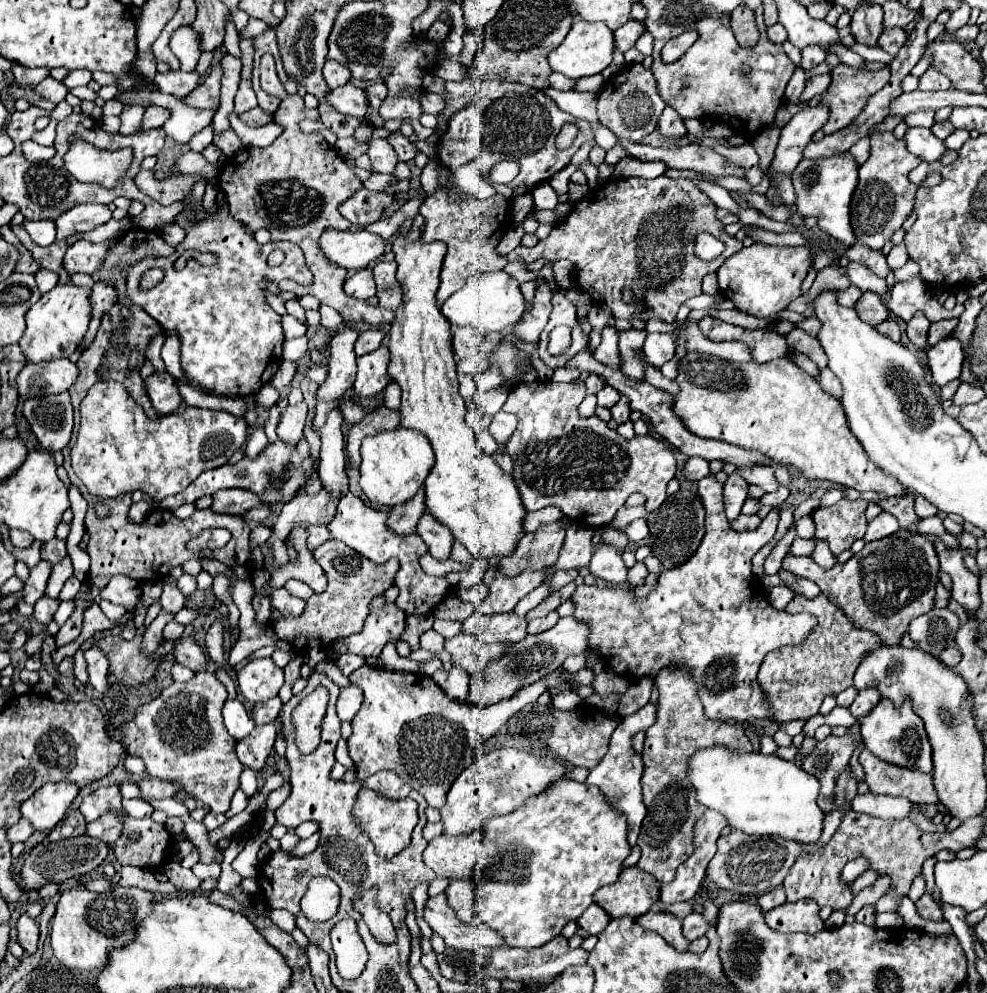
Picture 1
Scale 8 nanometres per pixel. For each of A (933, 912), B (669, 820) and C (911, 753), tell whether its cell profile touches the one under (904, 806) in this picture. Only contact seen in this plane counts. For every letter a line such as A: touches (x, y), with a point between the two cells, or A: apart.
A: apart
B: apart
C: apart

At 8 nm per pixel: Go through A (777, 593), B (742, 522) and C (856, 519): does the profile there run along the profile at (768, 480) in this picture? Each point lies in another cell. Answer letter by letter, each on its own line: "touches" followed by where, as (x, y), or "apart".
A: apart
B: apart
C: apart

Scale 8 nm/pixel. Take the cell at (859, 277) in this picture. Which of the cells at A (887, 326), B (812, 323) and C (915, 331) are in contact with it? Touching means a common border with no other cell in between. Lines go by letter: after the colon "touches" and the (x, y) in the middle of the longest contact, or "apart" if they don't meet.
A: apart
B: apart
C: apart

